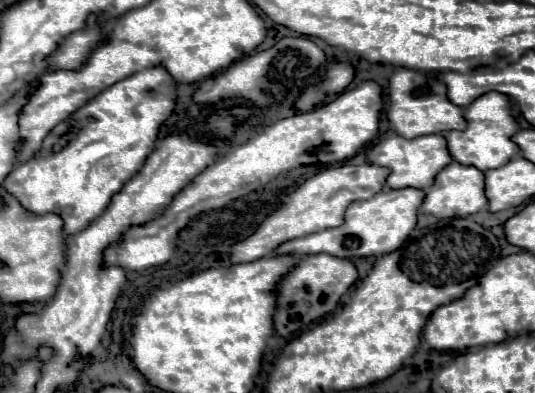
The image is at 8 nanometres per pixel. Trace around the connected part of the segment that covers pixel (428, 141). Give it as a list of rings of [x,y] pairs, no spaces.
[[[430,134],[430,136],[420,136],[414,140],[406,140],[400,136],[390,136],[382,142],[378,142],[374,148],[368,150],[366,162],[382,168],[390,168],[390,174],[386,178],[386,186],[392,190],[400,188],[418,188],[418,190],[428,190],[434,184],[436,174],[452,162],[452,156],[448,154],[446,140],[444,136]]]

